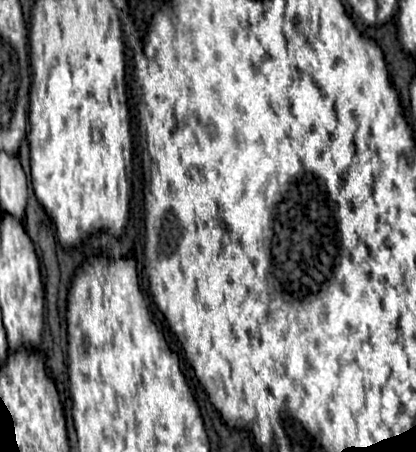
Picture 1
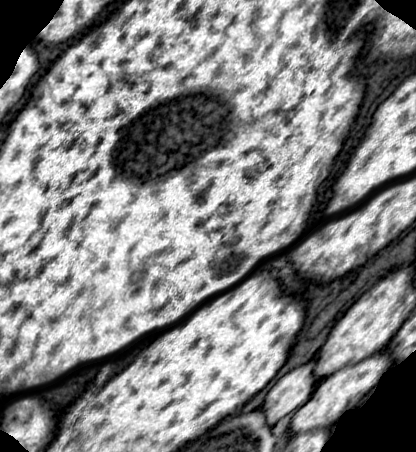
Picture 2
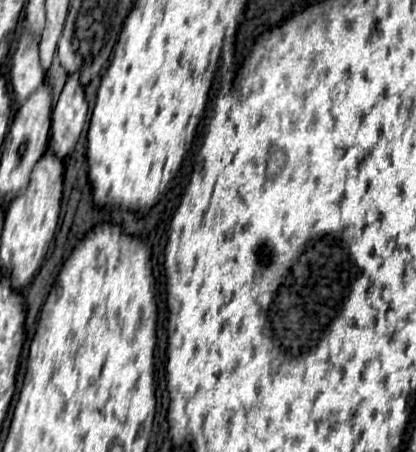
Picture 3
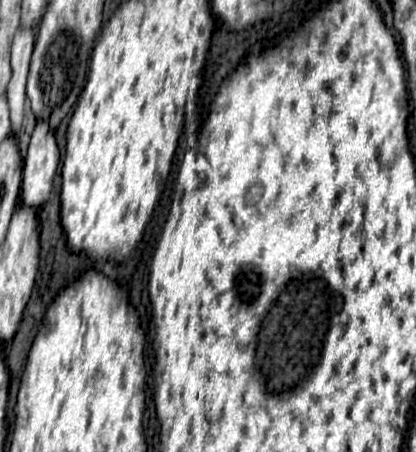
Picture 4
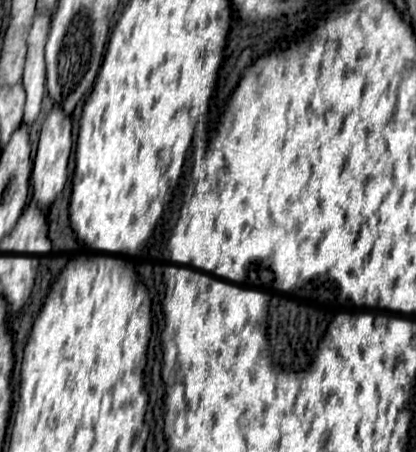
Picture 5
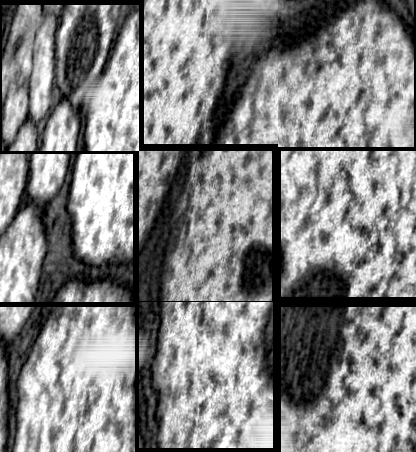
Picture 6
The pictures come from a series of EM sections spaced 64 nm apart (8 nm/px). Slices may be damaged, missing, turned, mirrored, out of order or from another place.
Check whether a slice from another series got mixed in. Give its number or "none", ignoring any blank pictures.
none

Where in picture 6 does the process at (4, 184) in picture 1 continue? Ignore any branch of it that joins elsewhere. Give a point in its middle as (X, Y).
(49, 160)

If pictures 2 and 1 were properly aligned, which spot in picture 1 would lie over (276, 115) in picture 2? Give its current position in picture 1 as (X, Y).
(265, 349)

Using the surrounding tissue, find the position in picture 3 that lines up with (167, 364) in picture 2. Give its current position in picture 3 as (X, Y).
(180, 70)

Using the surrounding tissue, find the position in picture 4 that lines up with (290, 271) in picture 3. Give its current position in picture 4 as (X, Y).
(268, 298)

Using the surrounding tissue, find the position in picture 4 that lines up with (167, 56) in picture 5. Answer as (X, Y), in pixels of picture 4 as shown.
(156, 72)

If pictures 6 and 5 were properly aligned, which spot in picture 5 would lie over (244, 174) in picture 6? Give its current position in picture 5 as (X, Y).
(249, 191)

